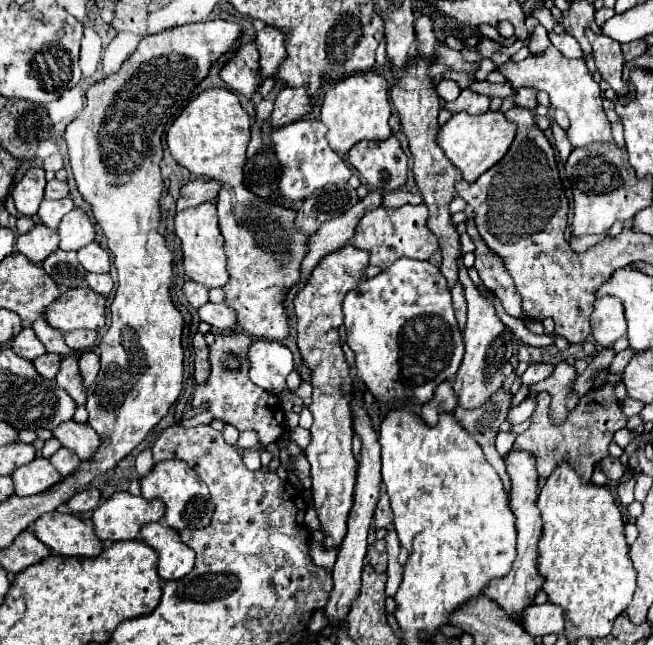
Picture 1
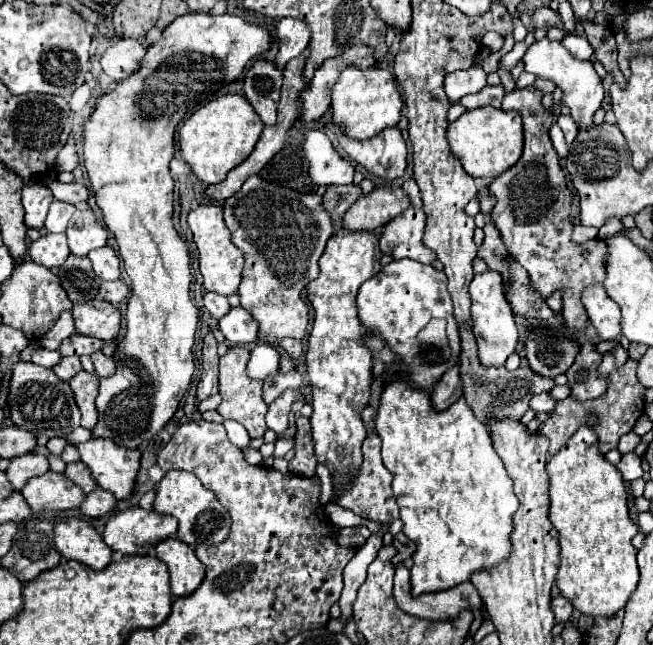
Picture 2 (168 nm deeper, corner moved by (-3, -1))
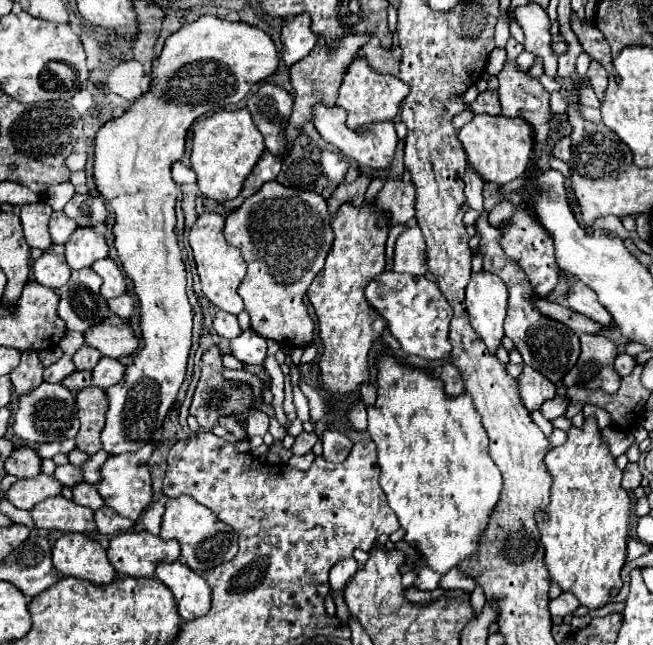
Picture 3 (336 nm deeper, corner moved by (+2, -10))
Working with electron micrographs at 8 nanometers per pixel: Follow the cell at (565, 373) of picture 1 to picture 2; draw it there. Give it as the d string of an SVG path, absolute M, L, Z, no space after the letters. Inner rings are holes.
M592 343L582 345L576 361L566 371L568 385L572 391L570 397L574 397L578 401L588 401L588 399L594 399L606 391L606 383L608 383L606 377L600 377L596 373L600 359L602 359L602 355L594 351Z

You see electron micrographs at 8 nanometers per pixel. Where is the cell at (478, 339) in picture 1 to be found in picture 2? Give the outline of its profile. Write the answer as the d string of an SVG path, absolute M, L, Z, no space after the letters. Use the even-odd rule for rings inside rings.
M486 271L474 275L470 283L470 299L472 299L472 321L474 321L474 337L478 343L478 359L482 367L504 367L506 359L514 353L518 343L518 327L514 321L514 313L504 297L502 275L496 271Z

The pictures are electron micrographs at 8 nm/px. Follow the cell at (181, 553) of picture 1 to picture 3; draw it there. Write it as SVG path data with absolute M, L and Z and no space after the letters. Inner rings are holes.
M181 562L159 564L157 578L173 592L183 620L205 616L211 608L211 588L203 576Z

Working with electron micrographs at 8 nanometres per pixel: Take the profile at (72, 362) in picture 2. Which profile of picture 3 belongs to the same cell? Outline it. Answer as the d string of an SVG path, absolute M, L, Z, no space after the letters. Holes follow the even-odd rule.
M75 370L75 372L73 372L71 376L67 376L61 384L63 384L67 390L71 390L71 392L79 392L81 388L91 386L91 372L89 372L89 370L83 370L83 372Z

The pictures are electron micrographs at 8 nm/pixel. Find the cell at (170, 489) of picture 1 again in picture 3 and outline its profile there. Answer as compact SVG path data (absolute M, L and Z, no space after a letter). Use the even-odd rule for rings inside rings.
M189 496L171 498L165 504L163 524L161 524L161 538L163 540L177 540L181 546L181 562L185 562L193 572L203 574L209 568L225 564L233 560L237 554L237 532L221 522L209 508L199 504Z

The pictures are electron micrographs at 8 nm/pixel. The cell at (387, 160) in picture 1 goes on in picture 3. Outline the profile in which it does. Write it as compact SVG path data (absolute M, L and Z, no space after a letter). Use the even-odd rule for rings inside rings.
M325 104L313 106L313 124L325 142L337 146L343 156L347 156L349 160L355 160L359 166L387 168L393 160L393 152L397 146L397 134L395 134L393 122L389 122L389 124L367 124L361 132L353 132L351 128L347 128L345 120L347 120L347 112L343 108L325 106Z

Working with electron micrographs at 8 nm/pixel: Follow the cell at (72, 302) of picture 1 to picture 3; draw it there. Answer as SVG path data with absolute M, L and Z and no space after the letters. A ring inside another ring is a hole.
M113 314L101 324L89 328L89 332L85 332L85 342L109 358L131 356L139 348L139 338L131 326Z

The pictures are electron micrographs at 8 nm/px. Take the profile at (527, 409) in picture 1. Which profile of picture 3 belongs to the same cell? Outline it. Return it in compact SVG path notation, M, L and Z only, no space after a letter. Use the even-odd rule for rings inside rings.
M555 396L553 400L547 400L543 406L541 406L541 412L547 420L555 420L557 416L563 416L565 410L569 406L569 398L567 396Z

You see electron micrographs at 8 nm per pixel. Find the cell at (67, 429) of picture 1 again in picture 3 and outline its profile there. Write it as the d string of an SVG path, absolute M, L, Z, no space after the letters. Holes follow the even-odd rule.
M148 442L137 452L133 454L119 454L119 456L109 456L109 460L103 464L101 474L103 480L97 484L99 494L105 500L105 506L113 508L119 516L137 520L141 512L151 504L153 500L153 488L151 488L151 474L149 474L149 456L153 452L154 444Z

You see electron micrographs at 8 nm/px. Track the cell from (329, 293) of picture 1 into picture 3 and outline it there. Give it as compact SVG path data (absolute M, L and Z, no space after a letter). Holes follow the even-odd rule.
M345 202L337 210L331 226L333 226L333 234L335 234L331 252L325 260L323 270L311 282L307 296L309 296L309 302L313 304L315 314L319 318L319 336L321 336L323 346L325 346L321 360L319 360L321 384L325 390L329 390L337 396L343 396L343 394L357 390L363 382L369 380L367 354L373 346L373 340L379 338L383 328L387 326L383 316L379 316L375 312L375 308L369 306L369 302L365 300L365 286L377 274L381 274L385 270L385 242L387 242L387 234L389 234L389 214L383 212L381 208L377 208L375 204L369 204L369 202L365 202L363 206L353 206L351 202Z

